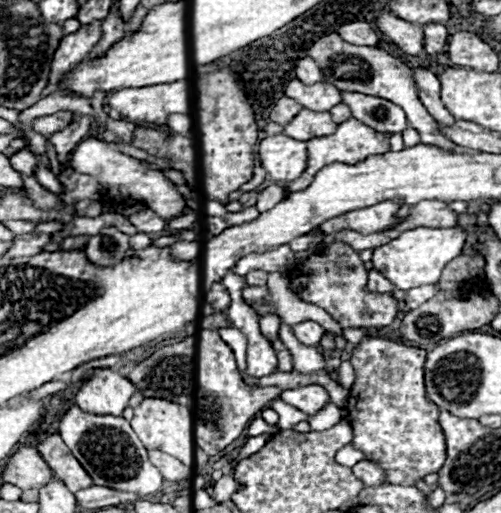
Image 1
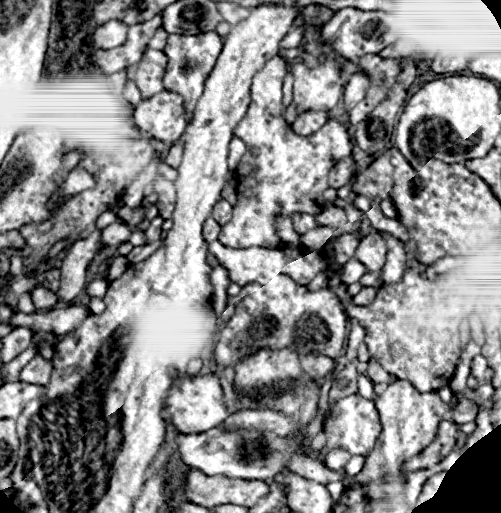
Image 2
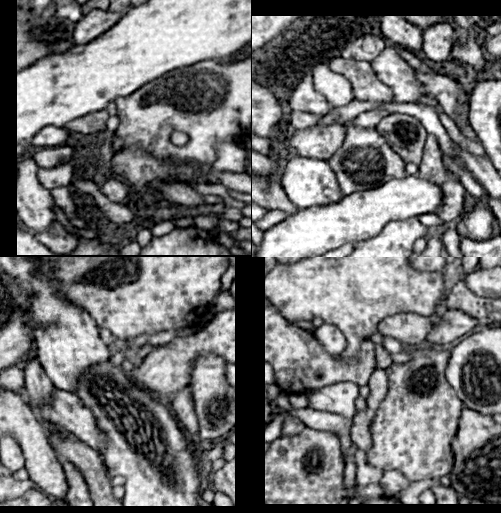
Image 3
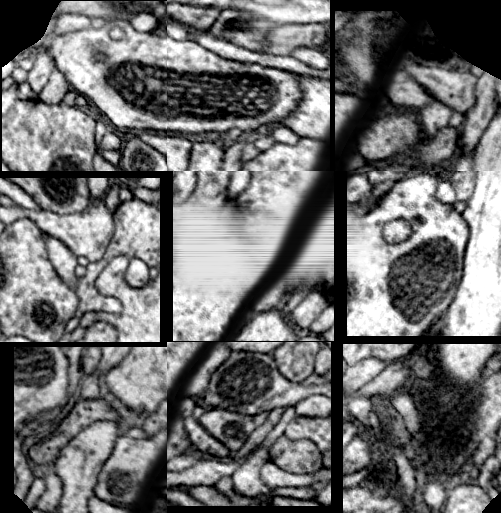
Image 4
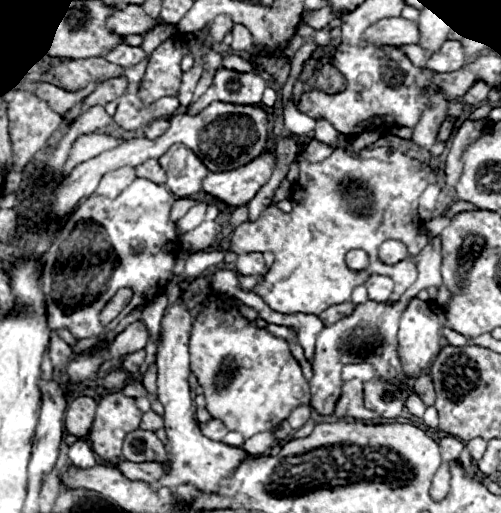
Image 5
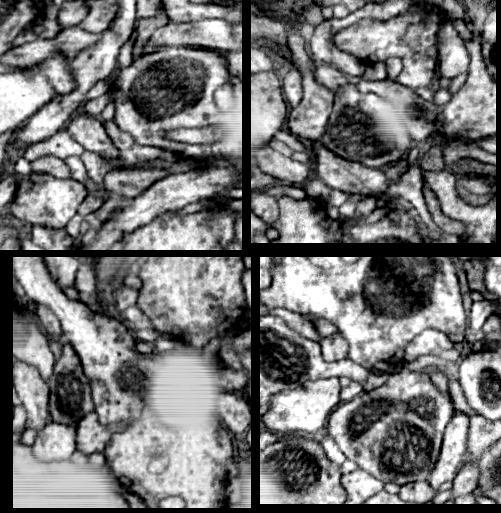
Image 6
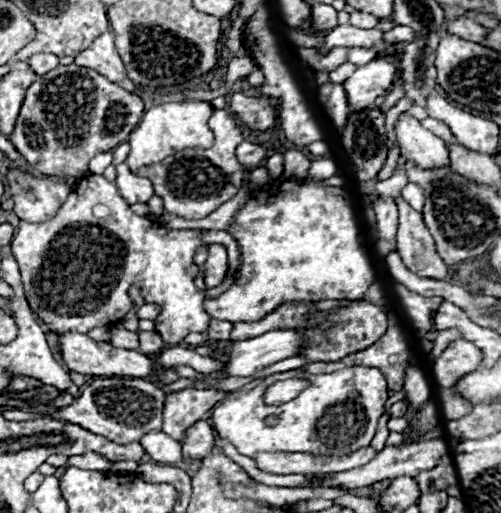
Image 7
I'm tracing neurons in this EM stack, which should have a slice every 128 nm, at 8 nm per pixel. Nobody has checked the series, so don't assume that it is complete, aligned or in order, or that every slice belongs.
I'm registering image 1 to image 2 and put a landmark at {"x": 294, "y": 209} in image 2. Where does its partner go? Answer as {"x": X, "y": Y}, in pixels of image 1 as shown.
{"x": 309, "y": 322}

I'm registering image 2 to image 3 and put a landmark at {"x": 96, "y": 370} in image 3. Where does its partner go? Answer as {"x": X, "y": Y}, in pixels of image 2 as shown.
{"x": 210, "y": 389}

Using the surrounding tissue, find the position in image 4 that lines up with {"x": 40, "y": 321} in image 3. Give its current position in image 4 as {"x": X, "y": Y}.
{"x": 343, "y": 103}

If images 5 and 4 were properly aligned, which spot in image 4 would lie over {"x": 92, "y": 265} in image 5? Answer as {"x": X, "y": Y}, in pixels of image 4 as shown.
{"x": 414, "y": 277}

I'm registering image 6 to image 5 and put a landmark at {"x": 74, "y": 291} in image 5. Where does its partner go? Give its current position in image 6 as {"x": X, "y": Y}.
{"x": 145, "y": 91}

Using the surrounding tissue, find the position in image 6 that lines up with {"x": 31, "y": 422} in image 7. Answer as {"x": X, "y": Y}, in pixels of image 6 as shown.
{"x": 457, "y": 134}

